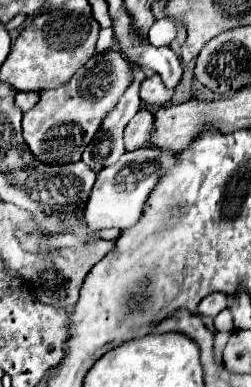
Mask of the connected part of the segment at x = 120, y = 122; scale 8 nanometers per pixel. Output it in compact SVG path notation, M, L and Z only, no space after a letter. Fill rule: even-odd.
M131 63L131 85L121 95L115 109L109 111L109 115L105 115L99 131L95 133L95 139L83 151L83 161L95 173L99 173L103 167L119 161L119 157L125 153L123 129L129 123L129 119L139 111L139 105L141 105L139 87L145 77L147 77L145 71L137 63Z

